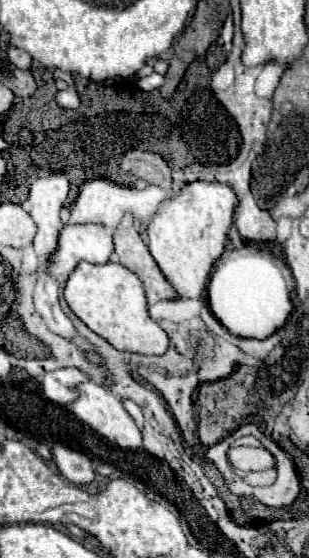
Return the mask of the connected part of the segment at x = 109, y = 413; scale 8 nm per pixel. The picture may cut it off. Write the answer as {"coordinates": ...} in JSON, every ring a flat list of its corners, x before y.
{"coordinates":[[92,381,82,383,78,387,80,397,74,401,72,405,72,413,84,421,86,425,90,425,98,435,102,435,108,443,126,449,126,451,138,451,142,449,142,431,138,429,138,425,134,423,134,419,128,415,128,411,122,405,122,399,118,395,114,395,110,389,104,389,102,385,96,385]]}

